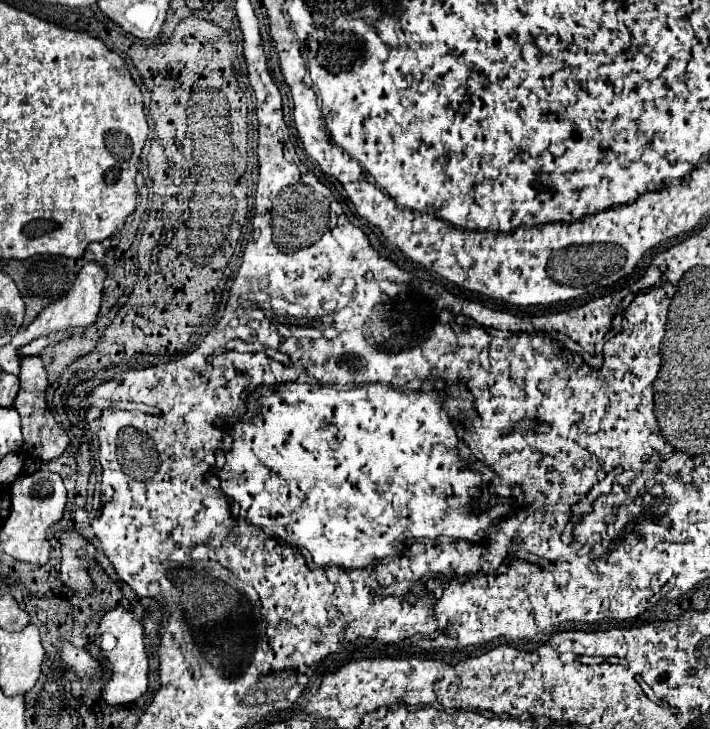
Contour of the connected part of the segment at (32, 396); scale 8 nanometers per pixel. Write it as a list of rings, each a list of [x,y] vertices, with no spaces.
[[[23,357],[21,361],[21,389],[17,393],[17,399],[13,403],[13,407],[19,411],[21,415],[21,427],[23,427],[23,451],[27,451],[33,457],[39,457],[43,461],[51,461],[55,457],[59,457],[67,445],[69,445],[69,437],[67,433],[57,425],[57,421],[53,419],[49,405],[47,405],[47,387],[49,387],[49,379],[47,379],[47,371],[45,365],[41,361],[41,357]]]

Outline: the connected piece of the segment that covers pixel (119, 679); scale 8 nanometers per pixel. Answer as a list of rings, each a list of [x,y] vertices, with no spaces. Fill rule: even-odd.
[[[117,607],[103,615],[99,631],[102,633],[98,638],[100,652],[105,655],[113,671],[111,679],[103,689],[103,701],[109,705],[123,705],[137,701],[141,695],[147,693],[147,673],[149,673],[149,659],[143,635],[143,615],[125,607]]]

